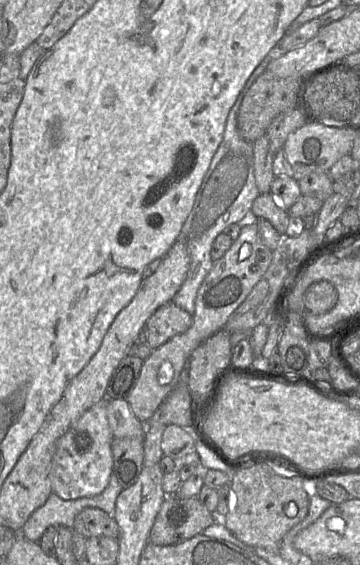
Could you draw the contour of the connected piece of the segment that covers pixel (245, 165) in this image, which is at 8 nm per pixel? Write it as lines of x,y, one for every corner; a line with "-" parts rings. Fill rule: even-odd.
247,80
244,88
239,93
234,105
229,111
222,141
212,158
209,169
205,174
201,186
195,197
193,208
189,213
187,219
185,220
181,229
181,233
179,235
179,240
182,240
187,246
190,255
190,267
180,289
172,298
172,302
183,310
187,311
192,316
195,311
195,300
198,289
213,266
213,261
211,259
211,248
213,242
215,241
216,237
220,233
224,232
225,229
231,224
244,223
248,218
250,218
250,210
253,201
260,194
254,176
253,143
249,143
244,140
240,136
237,129
237,114
239,108
241,106
244,96
254,82
255,80
253,82
249,82

